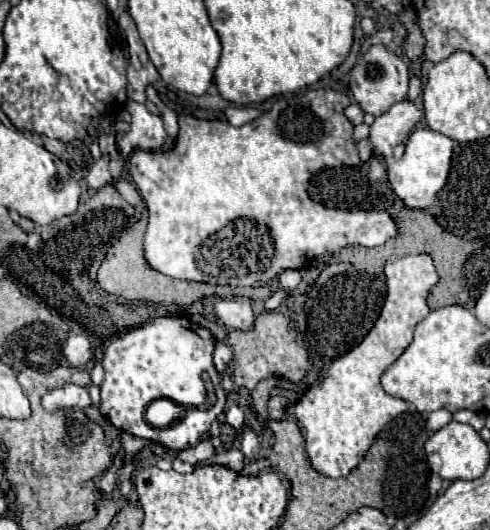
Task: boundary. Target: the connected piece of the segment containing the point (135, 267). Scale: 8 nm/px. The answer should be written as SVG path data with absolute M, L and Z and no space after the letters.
M143 212L143 216L139 218L137 224L133 224L131 228L127 228L121 238L107 250L107 256L97 272L97 282L99 286L107 292L107 294L113 294L113 296L119 296L119 298L125 298L125 300L141 300L141 302L153 302L153 304L179 304L179 306L185 306L185 304L193 304L205 296L215 296L217 294L217 286L211 286L211 284L203 284L203 282L187 282L187 280L173 280L169 276L161 276L161 272L157 270L151 270L145 256L143 256L143 236L145 236L145 226L147 226L147 216Z

